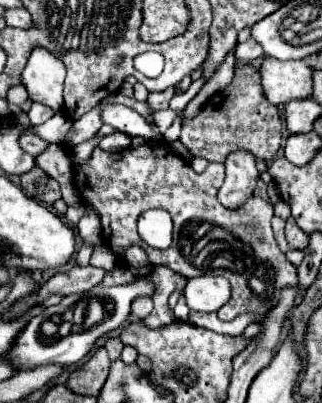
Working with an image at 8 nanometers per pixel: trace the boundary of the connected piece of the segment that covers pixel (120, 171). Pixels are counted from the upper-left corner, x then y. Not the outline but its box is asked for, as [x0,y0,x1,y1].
[73,142,297,320]

